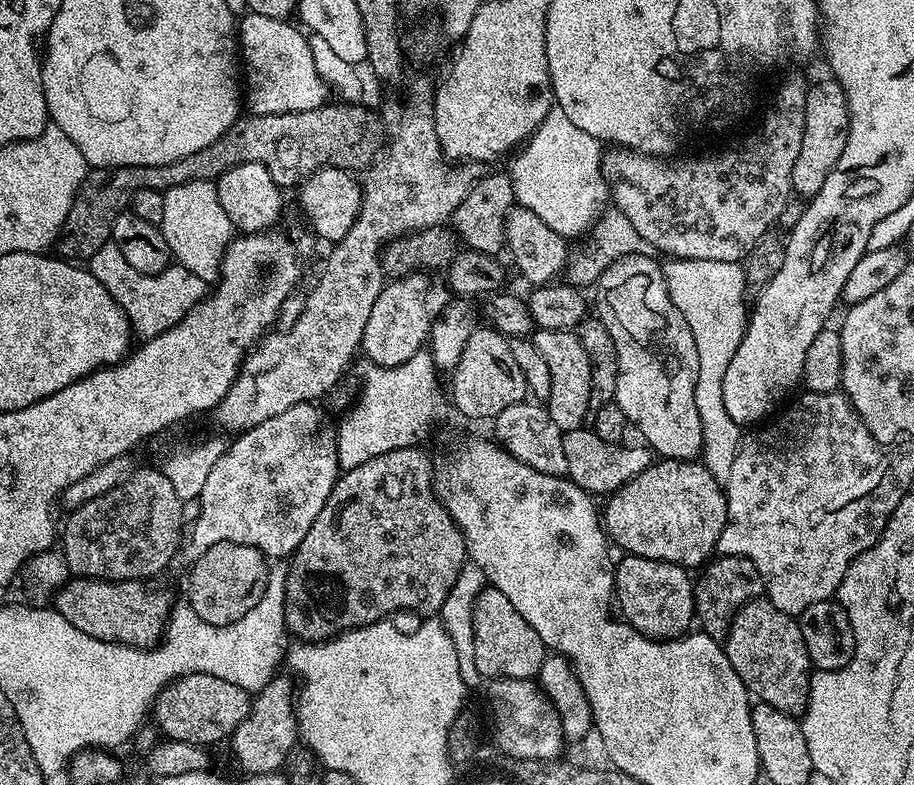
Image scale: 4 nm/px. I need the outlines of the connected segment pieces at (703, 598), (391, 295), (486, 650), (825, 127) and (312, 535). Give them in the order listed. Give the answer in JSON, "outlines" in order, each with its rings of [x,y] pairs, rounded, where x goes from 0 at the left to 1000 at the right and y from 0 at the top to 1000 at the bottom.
{"outlines":[[[[789,708],[776,712],[765,725],[759,739],[760,789],[774,810],[789,818],[796,814],[796,799],[805,778],[816,767],[830,764],[837,758],[836,734],[832,730],[833,720],[815,708]]],[[[456,344],[443,352],[435,352],[426,355],[420,363],[418,375],[409,383],[409,395],[405,395],[405,406],[400,409],[400,420],[394,433],[394,443],[399,448],[402,457],[408,464],[418,468],[433,468],[453,455],[453,451],[465,442],[470,428],[474,404],[466,395],[466,375],[470,366],[470,357],[467,357],[463,345]]],[[[531,746],[526,750],[519,767],[516,792],[519,795],[519,833],[521,834],[519,848],[523,848],[526,862],[554,866],[581,866],[590,862],[597,834],[593,813],[589,813],[584,797],[580,797],[580,792],[575,792],[575,787],[571,787],[571,782],[567,782],[567,777],[562,777],[558,762],[554,762],[554,757],[549,757],[549,752],[537,746]]],[[[912,99],[884,107],[882,120],[882,161],[877,166],[877,191],[867,217],[867,242],[872,251],[887,252],[899,242],[899,232],[908,217],[921,201],[921,191],[928,175],[928,131],[921,110]]],[[[452,568],[447,571],[435,571],[427,573],[426,577],[414,578],[397,589],[387,597],[377,600],[369,610],[363,622],[361,634],[352,645],[348,660],[344,660],[344,670],[335,675],[335,685],[324,697],[314,720],[315,735],[313,736],[313,772],[311,773],[311,797],[316,806],[324,809],[323,814],[328,818],[349,818],[362,815],[363,811],[372,809],[373,805],[382,805],[385,800],[395,800],[402,795],[409,795],[414,790],[428,786],[428,780],[461,780],[461,786],[468,787],[480,781],[501,731],[508,725],[512,698],[508,693],[508,683],[502,670],[492,660],[492,655],[481,641],[475,625],[475,591],[468,587],[468,581],[463,576],[463,569]]]]}

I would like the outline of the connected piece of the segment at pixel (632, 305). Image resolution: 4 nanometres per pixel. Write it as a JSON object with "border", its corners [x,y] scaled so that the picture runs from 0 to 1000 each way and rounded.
{"border":[[[682,326],[656,349],[655,357],[650,363],[650,371],[652,371],[652,392],[656,396],[653,397],[654,406],[663,415],[663,420],[667,420],[667,431],[672,431],[672,441],[676,446],[676,487],[674,488],[672,513],[681,522],[681,527],[685,527],[688,541],[695,549],[697,545],[705,554],[704,564],[719,582],[729,586],[761,586],[770,575],[768,532],[764,532],[764,517],[759,512],[759,492],[764,487],[764,471],[766,470],[764,441],[759,441],[759,425],[755,420],[751,405],[746,405],[742,390],[737,390],[737,385],[733,380],[731,357],[726,353],[723,332],[718,332],[718,329],[713,326]]]}

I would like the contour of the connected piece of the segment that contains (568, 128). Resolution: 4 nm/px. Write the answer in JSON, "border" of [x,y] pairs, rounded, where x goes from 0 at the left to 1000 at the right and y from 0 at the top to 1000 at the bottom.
{"border":[[[604,136],[572,187],[559,200],[563,259],[570,265],[584,268],[602,293],[615,302],[642,297],[662,269],[661,259],[665,260],[667,255],[656,210],[658,197],[658,180],[628,161],[628,155],[619,150],[619,140]]]}

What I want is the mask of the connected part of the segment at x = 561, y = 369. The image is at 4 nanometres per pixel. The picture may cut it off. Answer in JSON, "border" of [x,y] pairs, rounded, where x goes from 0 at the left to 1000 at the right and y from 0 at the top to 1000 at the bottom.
{"border":[[[590,419],[582,424],[581,433],[589,441],[589,451],[597,456],[602,466],[602,507],[597,518],[602,532],[616,552],[640,544],[646,530],[646,456],[637,446],[637,436],[629,422]]]}

